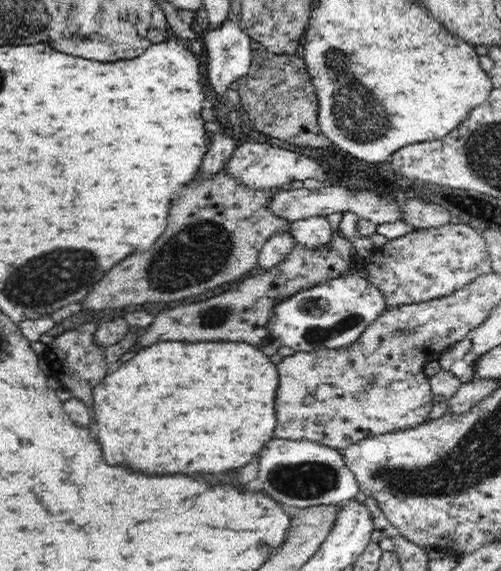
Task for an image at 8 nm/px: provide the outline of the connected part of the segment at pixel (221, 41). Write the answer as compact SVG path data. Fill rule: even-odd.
M226 20L217 27L211 27L208 33L205 33L203 43L207 62L206 76L217 100L224 100L224 92L228 90L230 82L238 80L242 74L246 74L246 70L250 70L250 64L253 62L251 41L242 27L232 20Z

